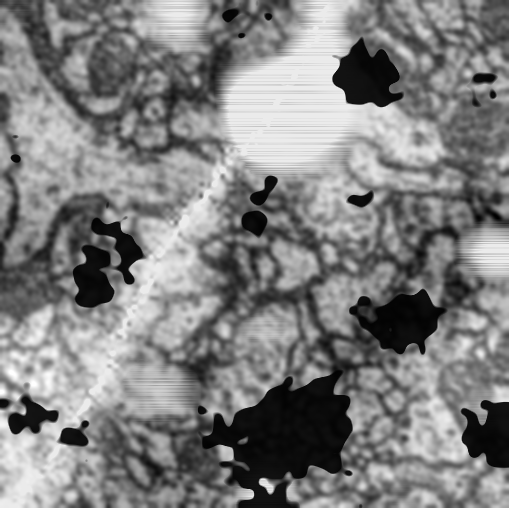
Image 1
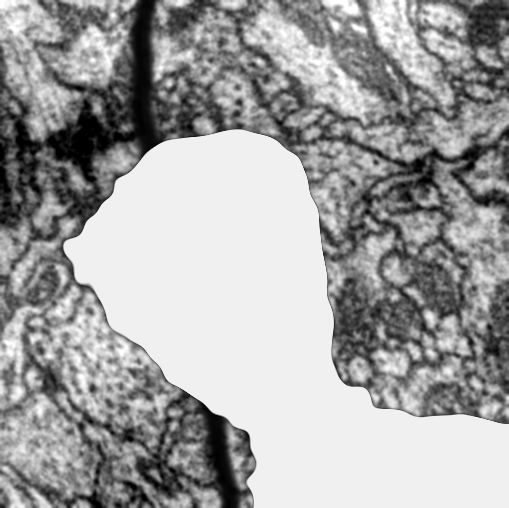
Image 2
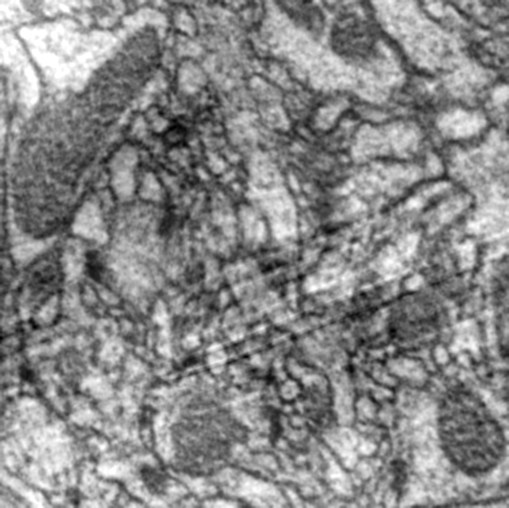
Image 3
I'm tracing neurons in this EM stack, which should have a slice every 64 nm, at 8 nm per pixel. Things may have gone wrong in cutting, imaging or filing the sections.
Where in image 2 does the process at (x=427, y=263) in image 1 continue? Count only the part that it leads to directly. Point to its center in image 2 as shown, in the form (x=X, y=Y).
(x=413, y=228)

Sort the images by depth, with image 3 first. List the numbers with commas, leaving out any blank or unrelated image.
3, 2, 1

